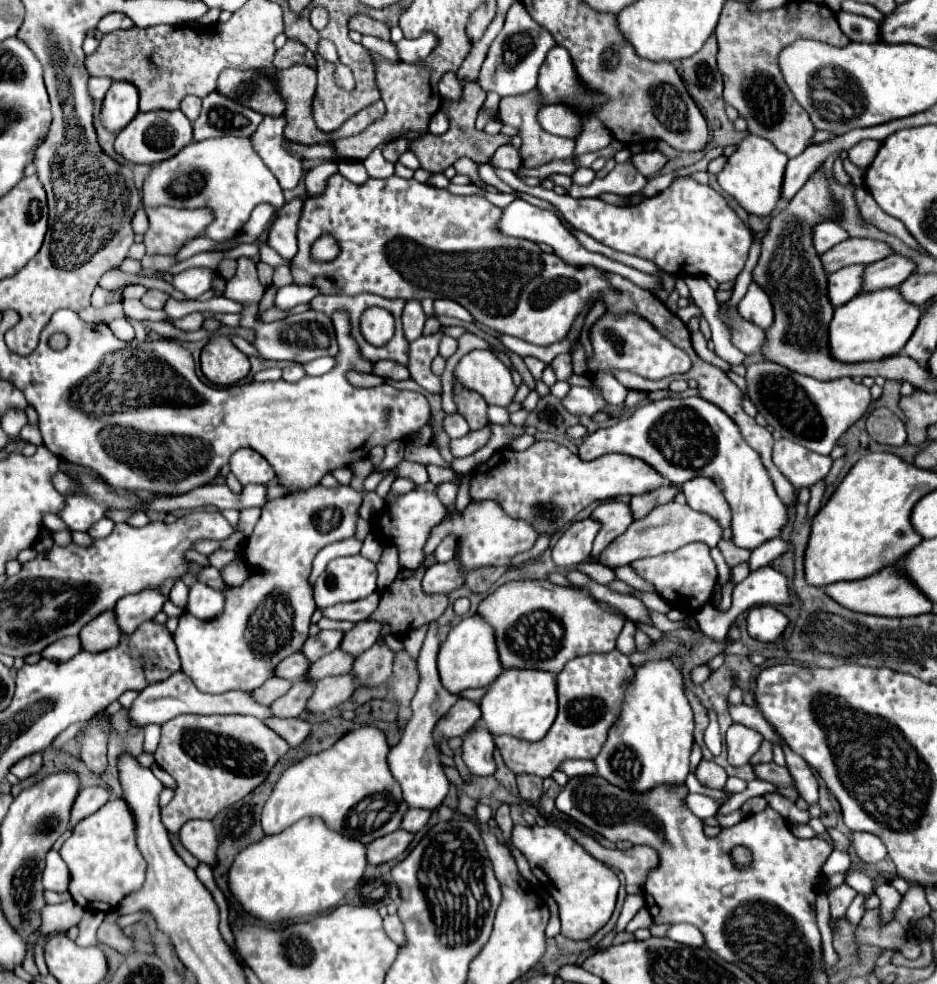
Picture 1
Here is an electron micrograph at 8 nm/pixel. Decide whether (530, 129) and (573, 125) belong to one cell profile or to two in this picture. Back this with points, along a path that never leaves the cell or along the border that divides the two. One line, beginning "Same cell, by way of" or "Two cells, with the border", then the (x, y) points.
Two cells, with the border (546, 104), (546, 107), (543, 107), (537, 115), (541, 127), (548, 134), (556, 135), (558, 138), (566, 138), (567, 141), (576, 142)

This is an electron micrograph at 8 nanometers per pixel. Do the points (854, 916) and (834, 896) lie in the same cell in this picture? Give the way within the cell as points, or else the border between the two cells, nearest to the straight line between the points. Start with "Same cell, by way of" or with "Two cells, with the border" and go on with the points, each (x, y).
Two cells, with the border (845, 915), (852, 901), (858, 894)

